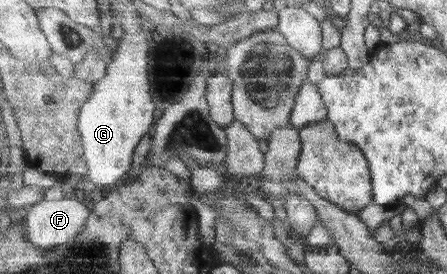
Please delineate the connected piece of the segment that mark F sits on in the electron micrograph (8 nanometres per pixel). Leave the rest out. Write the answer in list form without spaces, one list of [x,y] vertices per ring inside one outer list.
[[[69,196],[38,202],[28,208],[28,240],[40,249],[72,243],[84,231],[91,213],[83,200]]]

